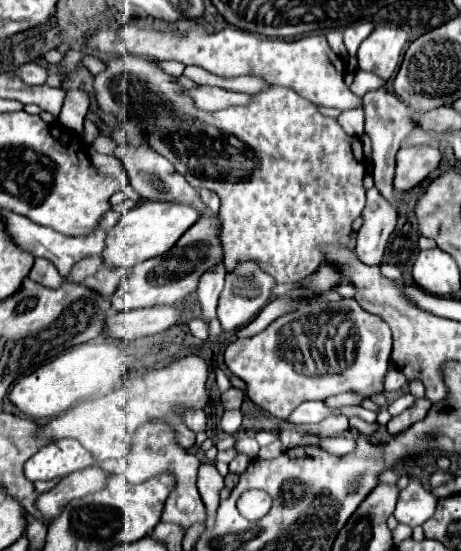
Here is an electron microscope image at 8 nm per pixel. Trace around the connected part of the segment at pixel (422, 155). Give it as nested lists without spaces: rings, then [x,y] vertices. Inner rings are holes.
[[[412,146],[402,148],[396,154],[396,172],[394,172],[394,188],[400,192],[412,190],[418,186],[430,172],[434,172],[440,164],[440,150],[434,146]]]

